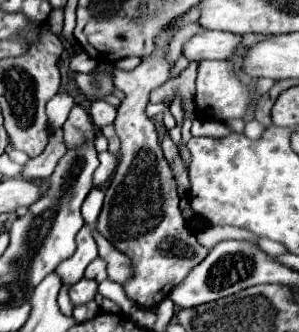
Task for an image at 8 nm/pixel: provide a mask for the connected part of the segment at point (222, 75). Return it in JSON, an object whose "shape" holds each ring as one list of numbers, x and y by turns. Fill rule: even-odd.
{"shape":[[200,61,198,63,198,77,196,77,196,113,200,119,212,121,226,121,226,119,240,119,246,113,246,103,252,99,248,87,244,87,232,73,228,61]]}

